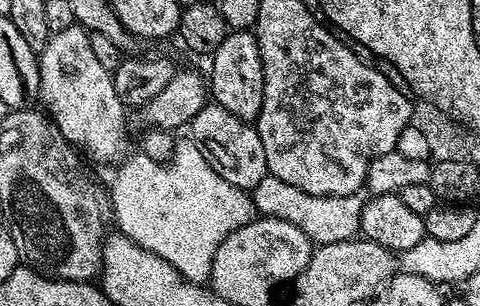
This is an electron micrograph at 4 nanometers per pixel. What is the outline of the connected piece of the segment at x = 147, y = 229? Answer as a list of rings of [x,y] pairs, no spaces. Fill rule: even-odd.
[[[192,138],[178,139],[173,146],[173,154],[167,162],[152,160],[140,154],[128,157],[116,169],[117,177],[113,180],[113,188],[108,189],[109,202],[113,206],[113,220],[118,224],[120,235],[131,238],[143,250],[163,258],[180,276],[204,285],[209,278],[209,266],[223,238],[243,226],[247,226],[255,218],[253,197],[244,188],[237,188],[227,178],[219,178],[215,170],[199,154],[199,146],[195,146]]]

